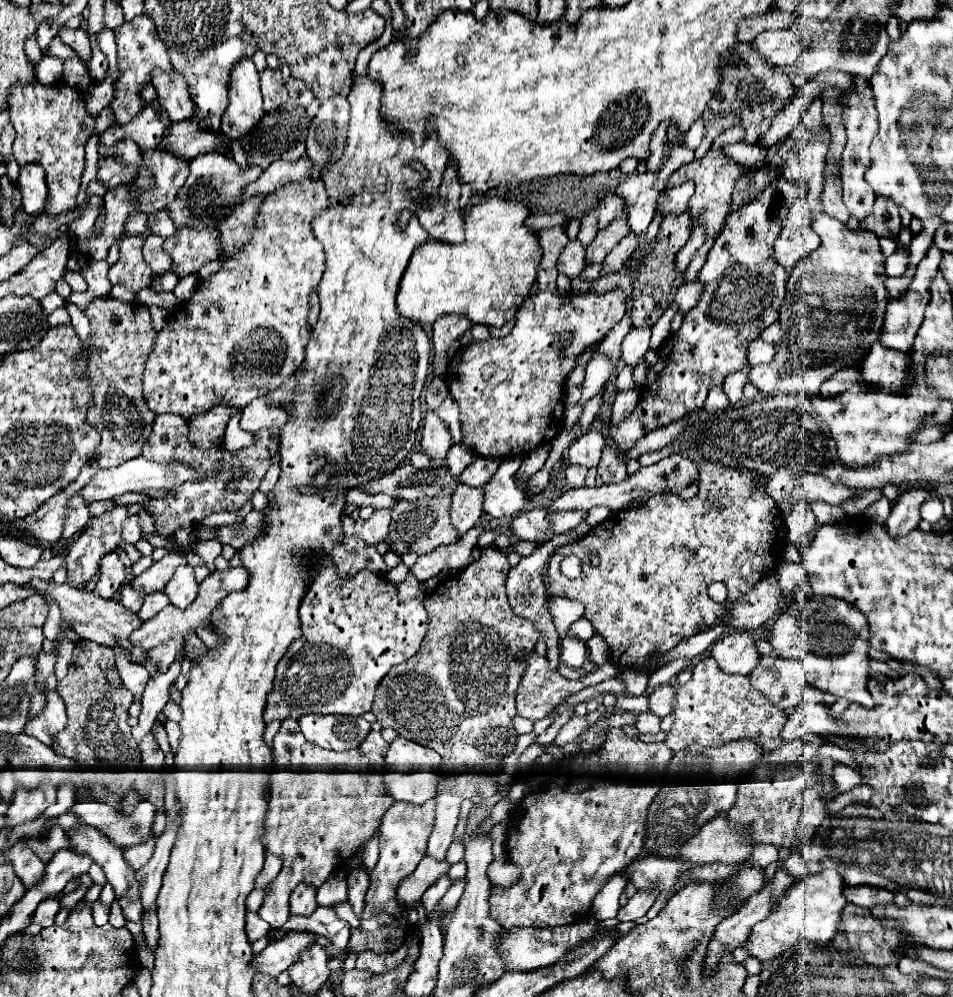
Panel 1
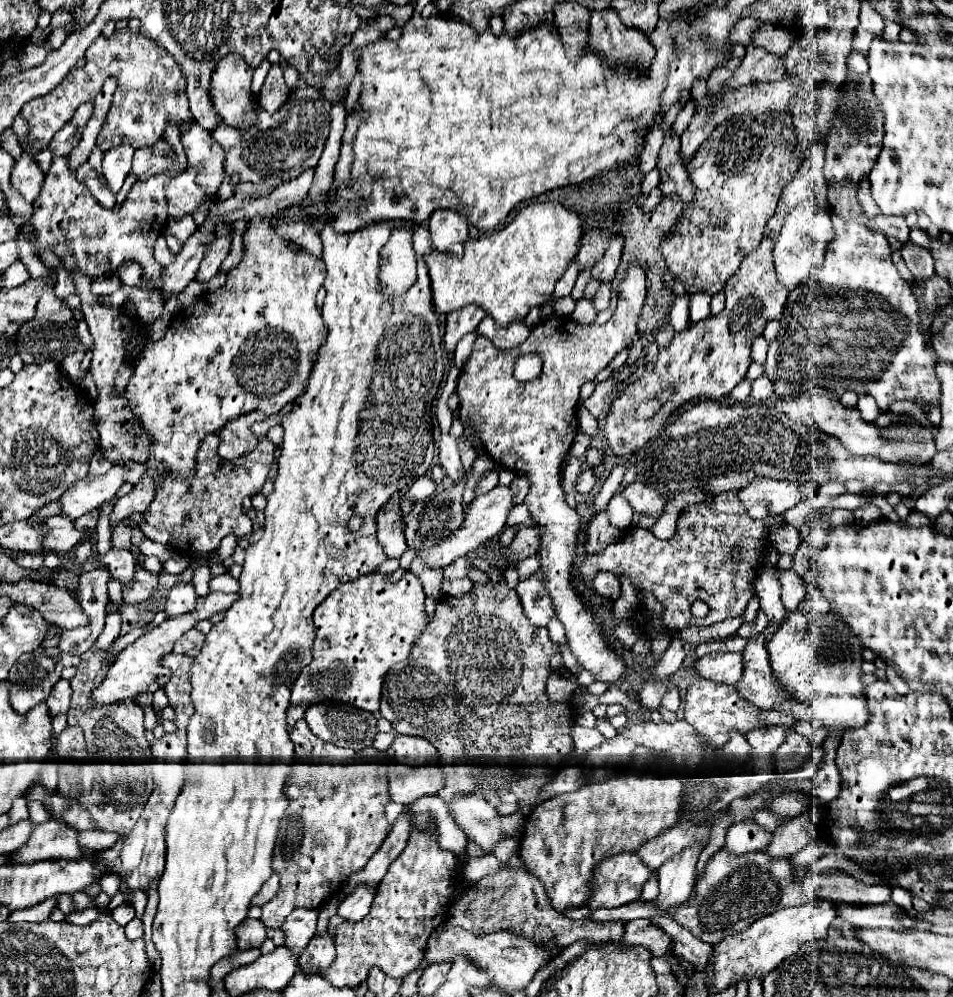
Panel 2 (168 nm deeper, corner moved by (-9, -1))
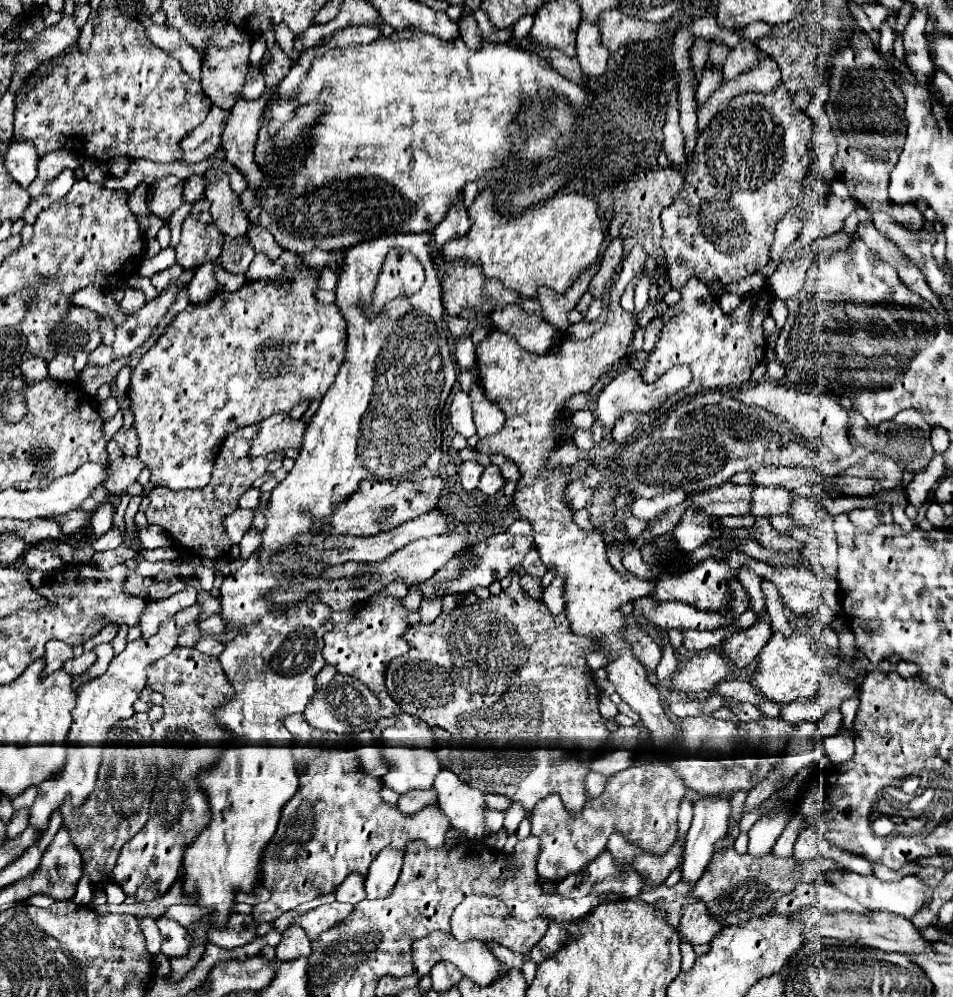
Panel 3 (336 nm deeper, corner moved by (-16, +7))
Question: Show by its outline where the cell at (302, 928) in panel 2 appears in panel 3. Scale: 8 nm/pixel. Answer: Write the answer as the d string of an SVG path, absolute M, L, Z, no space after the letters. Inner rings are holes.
M290 924L284 930L282 940L276 946L276 958L278 960L294 960L300 956L308 956L310 952L312 952L312 946L310 946L308 936L306 936L304 928L296 926L296 924Z

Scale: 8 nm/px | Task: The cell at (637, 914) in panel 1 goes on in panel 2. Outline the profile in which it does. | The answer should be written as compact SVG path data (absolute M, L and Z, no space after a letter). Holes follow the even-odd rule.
M689 846L689 850L685 850L685 854L677 854L677 858L665 862L659 868L659 906L661 908L669 908L669 906L677 906L683 904L695 886L695 868L697 868L697 860L699 854L705 846Z

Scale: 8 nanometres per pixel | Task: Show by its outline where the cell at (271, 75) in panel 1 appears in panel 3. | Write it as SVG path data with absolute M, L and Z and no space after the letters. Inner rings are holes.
M284 54L284 56L278 56L274 62L266 62L266 68L264 68L264 76L266 76L266 86L272 88L276 86L286 74L288 70L292 68L292 60Z

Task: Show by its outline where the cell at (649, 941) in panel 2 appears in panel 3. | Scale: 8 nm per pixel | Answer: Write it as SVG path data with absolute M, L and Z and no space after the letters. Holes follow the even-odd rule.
M700 902L684 906L684 912L678 924L678 934L682 942L690 942L692 946L704 944L704 942L710 942L720 930L722 926L708 916L708 912L704 910L704 906L700 906Z

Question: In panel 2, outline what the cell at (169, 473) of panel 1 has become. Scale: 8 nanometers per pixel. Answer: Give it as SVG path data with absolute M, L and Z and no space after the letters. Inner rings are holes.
M113 466L103 476L87 476L85 480L81 478L81 482L69 486L69 490L65 490L65 494L59 498L59 506L61 506L59 514L77 520L83 514L99 508L103 502L109 502L121 488L123 474L125 468Z

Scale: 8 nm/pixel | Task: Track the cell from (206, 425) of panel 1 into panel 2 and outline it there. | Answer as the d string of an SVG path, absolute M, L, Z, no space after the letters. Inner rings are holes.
M251 412L245 416L239 416L235 420L231 420L221 432L221 444L219 444L219 454L225 460L233 460L239 458L241 454L249 454L255 450L255 446L259 444L261 436L255 436L251 432L251 426L255 422L265 420L265 414L261 412Z

